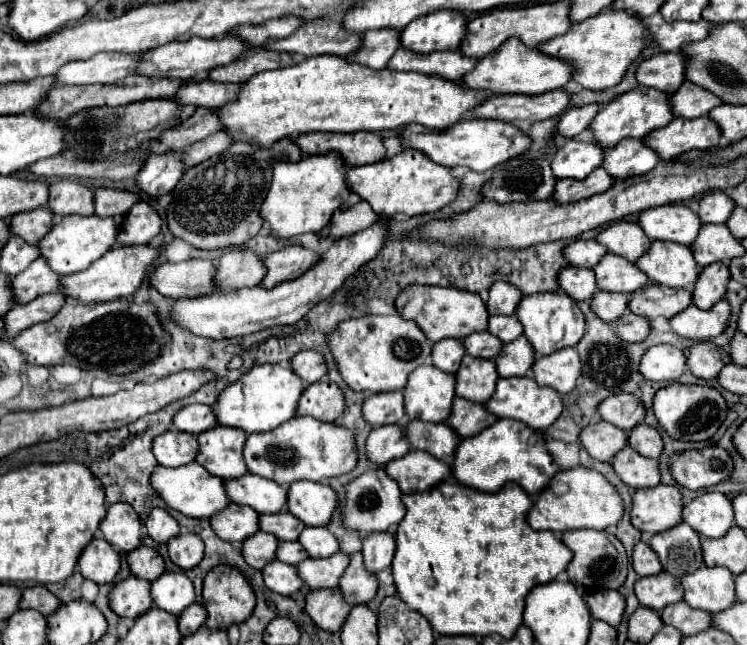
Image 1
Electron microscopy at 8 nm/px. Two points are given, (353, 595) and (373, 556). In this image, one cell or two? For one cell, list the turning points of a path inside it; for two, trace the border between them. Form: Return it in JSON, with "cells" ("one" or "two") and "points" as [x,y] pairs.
{"cells":"two","points":[[361,552],[361,554],[363,555],[363,562],[366,571],[369,574],[376,576]]}

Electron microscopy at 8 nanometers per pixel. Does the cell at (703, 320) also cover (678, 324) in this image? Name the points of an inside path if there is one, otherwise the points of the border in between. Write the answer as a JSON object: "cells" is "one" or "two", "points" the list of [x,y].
{"cells":"one","points":[[691,316]]}

